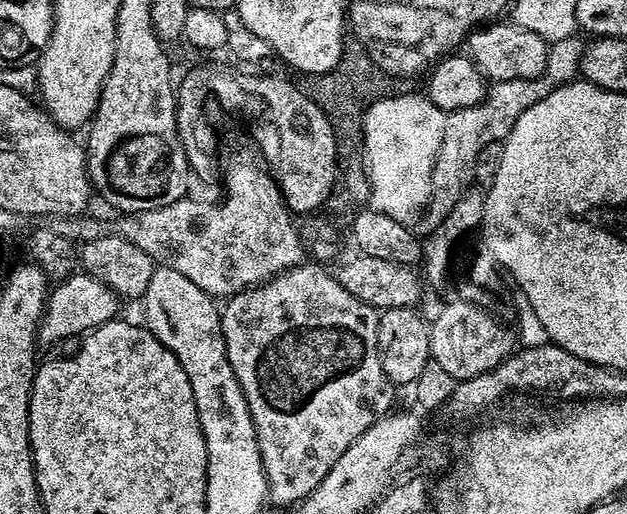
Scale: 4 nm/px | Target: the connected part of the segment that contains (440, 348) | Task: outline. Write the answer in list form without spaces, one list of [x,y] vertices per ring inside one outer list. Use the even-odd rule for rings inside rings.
[[[457,299],[451,301],[443,304],[438,319],[431,322],[430,353],[431,358],[459,382],[495,369],[513,352],[516,337],[512,329],[506,329],[492,313],[478,305]]]

